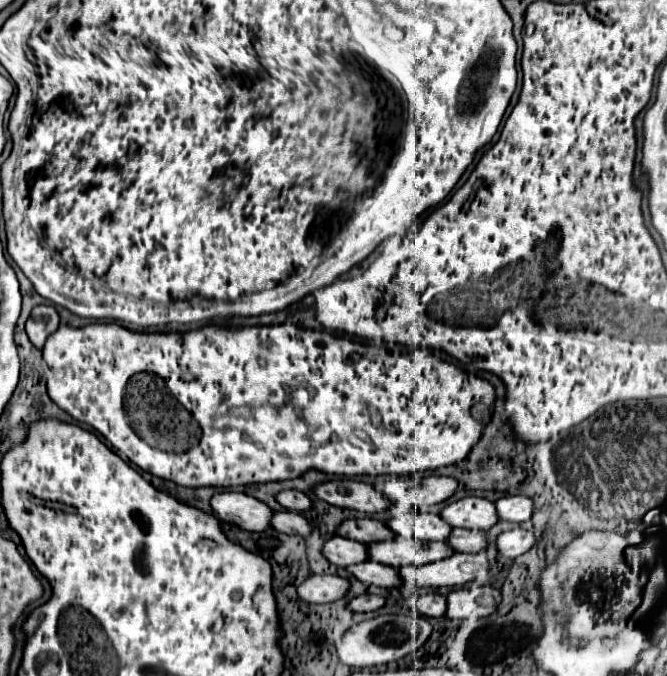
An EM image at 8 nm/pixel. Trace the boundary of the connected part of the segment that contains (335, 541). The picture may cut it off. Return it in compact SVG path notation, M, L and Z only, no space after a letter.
M331 536L329 540L325 540L323 544L323 556L335 564L335 566L351 566L351 564L359 564L367 560L367 546L349 538L341 538L341 536Z

